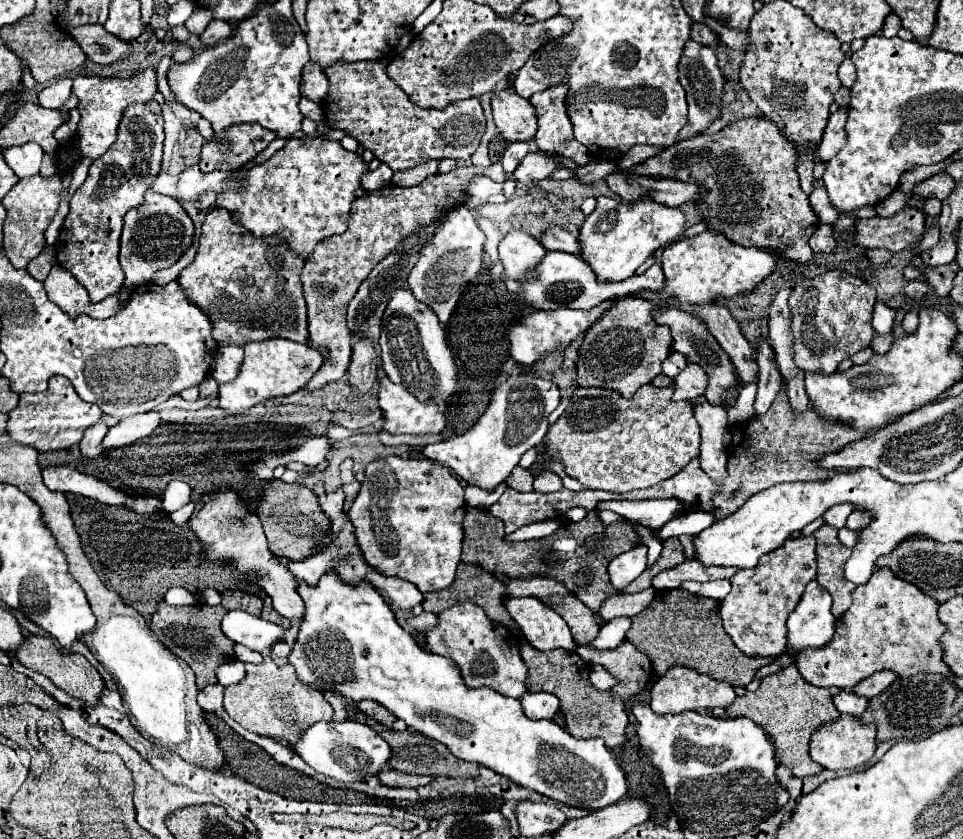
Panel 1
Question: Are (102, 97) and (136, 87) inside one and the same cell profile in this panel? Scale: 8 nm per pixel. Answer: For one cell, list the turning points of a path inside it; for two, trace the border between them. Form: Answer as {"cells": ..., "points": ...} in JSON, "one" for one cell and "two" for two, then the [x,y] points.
{"cells":"one","points":[[120,93]]}

